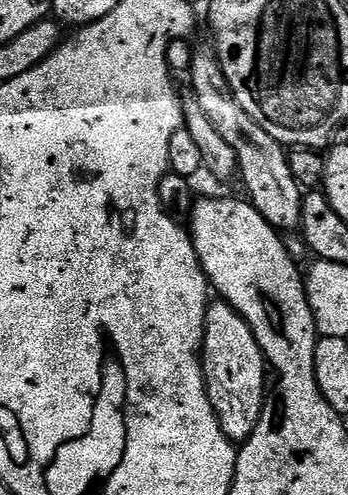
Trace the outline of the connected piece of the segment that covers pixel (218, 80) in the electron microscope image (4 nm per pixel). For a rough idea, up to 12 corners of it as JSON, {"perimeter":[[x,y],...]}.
{"perimeter":[[214,45],[190,78],[205,116],[237,152],[246,197],[294,231],[304,187],[285,147],[237,104]]}

